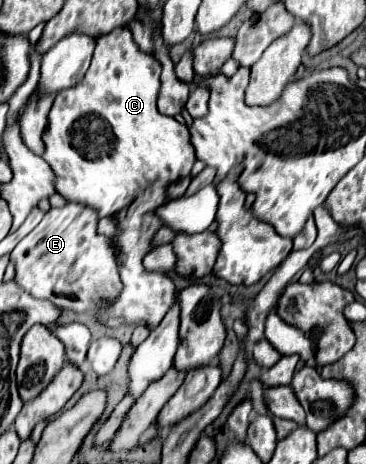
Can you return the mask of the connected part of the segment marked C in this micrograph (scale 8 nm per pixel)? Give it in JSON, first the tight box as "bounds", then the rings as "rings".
{"bounds":[42,26,196,328],"rings":[[[126,26],[114,28],[112,32],[108,32],[108,34],[104,34],[104,36],[100,36],[100,38],[96,40],[96,50],[93,52],[90,68],[86,70],[84,78],[82,78],[76,86],[58,92],[58,96],[56,96],[56,100],[54,100],[54,106],[52,106],[52,110],[50,110],[50,116],[48,116],[48,126],[46,126],[44,134],[42,134],[42,142],[44,142],[44,154],[42,154],[42,158],[48,162],[48,166],[50,166],[52,172],[56,174],[56,178],[54,178],[54,190],[56,190],[60,196],[64,196],[66,200],[80,200],[80,202],[92,206],[92,208],[98,212],[98,218],[106,218],[106,216],[116,218],[118,234],[112,236],[110,240],[112,240],[112,244],[118,248],[118,272],[120,272],[122,290],[120,290],[120,294],[110,302],[108,310],[100,310],[100,312],[96,314],[96,320],[98,320],[100,324],[108,326],[108,328],[118,328],[118,326],[122,326],[122,324],[140,324],[140,322],[144,322],[148,328],[156,328],[158,322],[160,322],[160,318],[164,318],[164,314],[168,312],[168,306],[172,306],[172,298],[174,298],[174,294],[176,294],[176,286],[174,286],[172,278],[170,278],[166,272],[152,272],[152,274],[148,274],[148,272],[144,270],[144,266],[142,266],[142,260],[144,260],[144,256],[154,248],[154,246],[152,246],[154,234],[164,226],[164,222],[156,216],[156,210],[158,210],[162,204],[166,204],[166,200],[168,200],[168,198],[166,198],[166,188],[168,188],[172,182],[176,182],[178,178],[184,178],[184,176],[190,174],[192,164],[196,162],[196,156],[194,156],[194,146],[190,144],[190,132],[188,132],[188,128],[186,128],[184,124],[176,122],[172,116],[164,116],[164,114],[160,114],[160,112],[156,110],[156,92],[158,92],[158,90],[160,90],[160,62],[156,62],[154,56],[144,54],[144,52],[140,52],[140,50],[136,48],[136,44],[132,42],[132,34],[130,34],[130,30],[128,30]]]}

